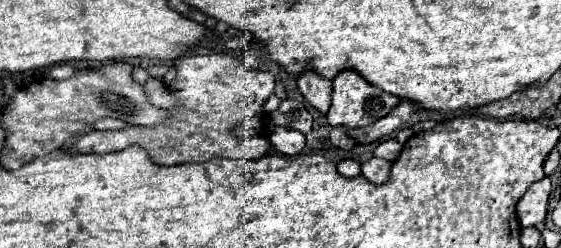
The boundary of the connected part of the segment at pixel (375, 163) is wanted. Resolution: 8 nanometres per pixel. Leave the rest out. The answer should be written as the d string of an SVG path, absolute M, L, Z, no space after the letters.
M370 158L362 164L362 174L370 180L370 182L384 182L388 180L388 172L390 172L392 162L382 160L382 158Z

